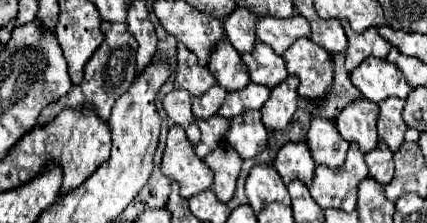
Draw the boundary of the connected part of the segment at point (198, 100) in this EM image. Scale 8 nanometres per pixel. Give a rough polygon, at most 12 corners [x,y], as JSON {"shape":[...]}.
{"shape":[[213,85],[203,97],[193,97],[193,115],[209,119],[217,113],[227,91]]}

